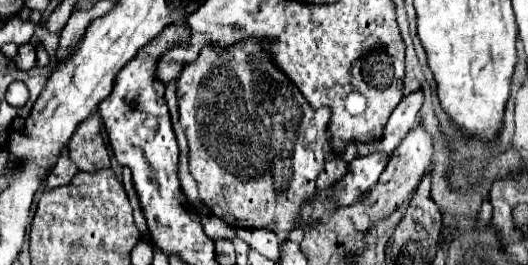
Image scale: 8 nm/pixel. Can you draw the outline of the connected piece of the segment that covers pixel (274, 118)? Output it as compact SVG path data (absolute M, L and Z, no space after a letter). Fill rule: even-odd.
M248 38L230 50L204 46L198 58L182 68L176 82L176 96L180 124L190 144L190 172L198 182L204 204L234 228L268 228L276 224L274 232L284 242L300 222L300 208L314 196L316 178L328 154L332 154L326 136L330 110L316 110L306 104L294 82L278 66L272 66L270 52L266 50L268 44L270 40L258 42L258 38Z

